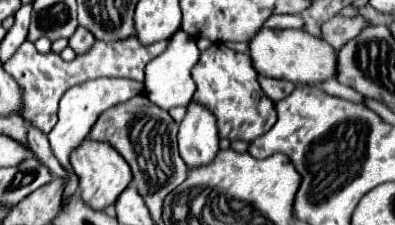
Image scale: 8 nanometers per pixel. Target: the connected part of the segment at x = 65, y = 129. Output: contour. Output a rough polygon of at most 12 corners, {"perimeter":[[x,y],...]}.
{"perimeter":[[97,78],[73,86],[49,132],[67,172],[63,202],[77,192],[69,156],[99,114],[143,92],[143,84]]}

